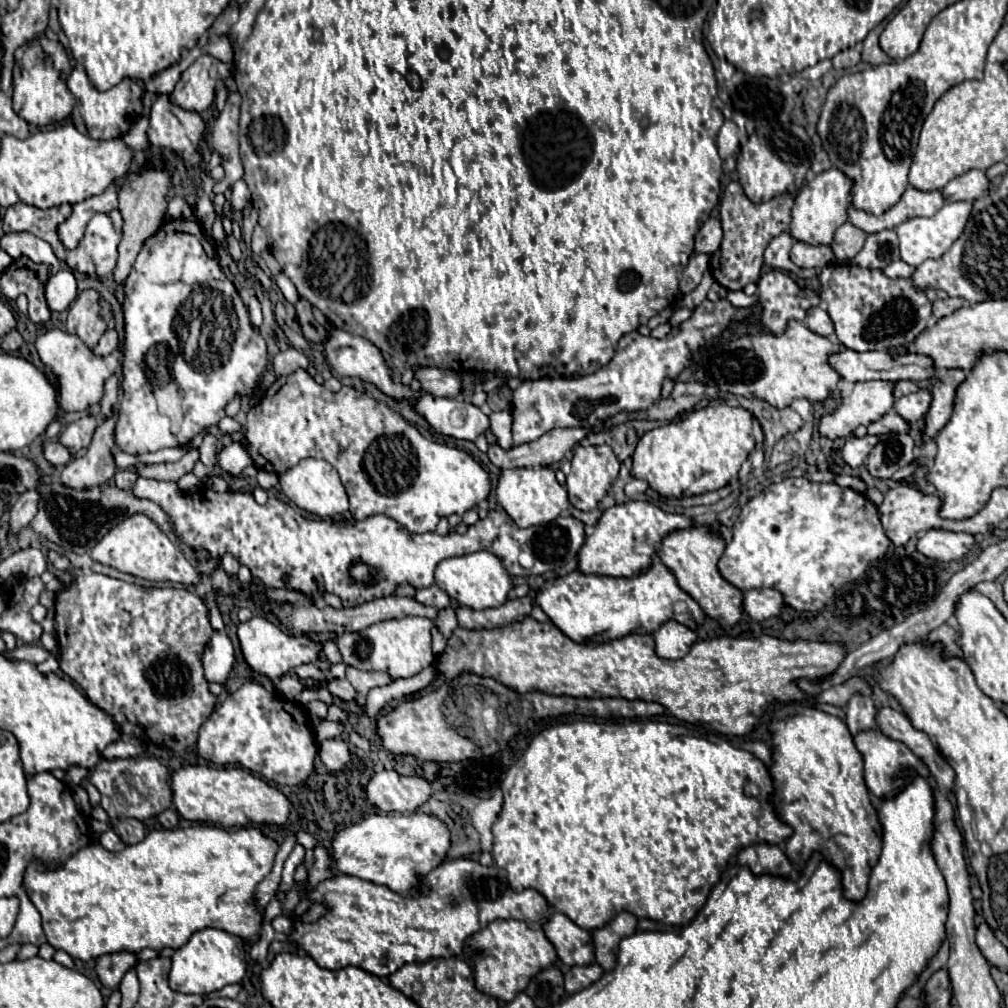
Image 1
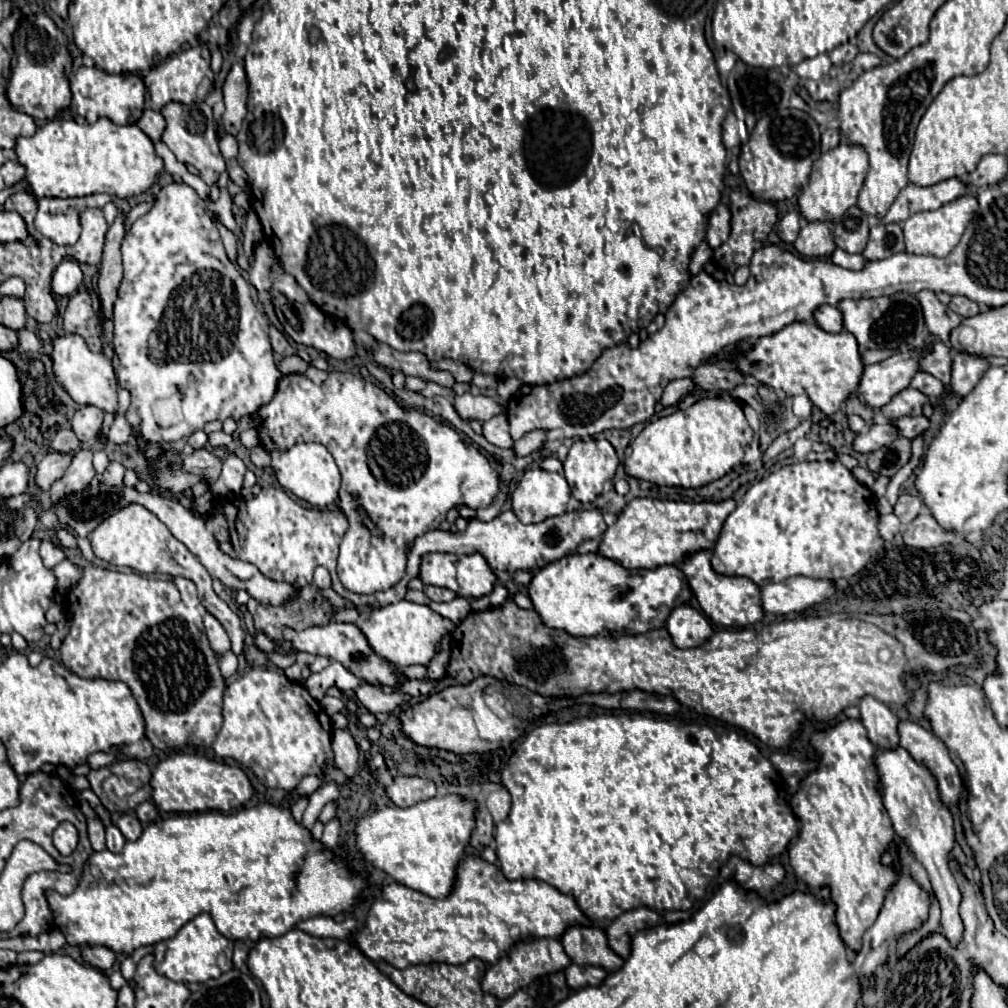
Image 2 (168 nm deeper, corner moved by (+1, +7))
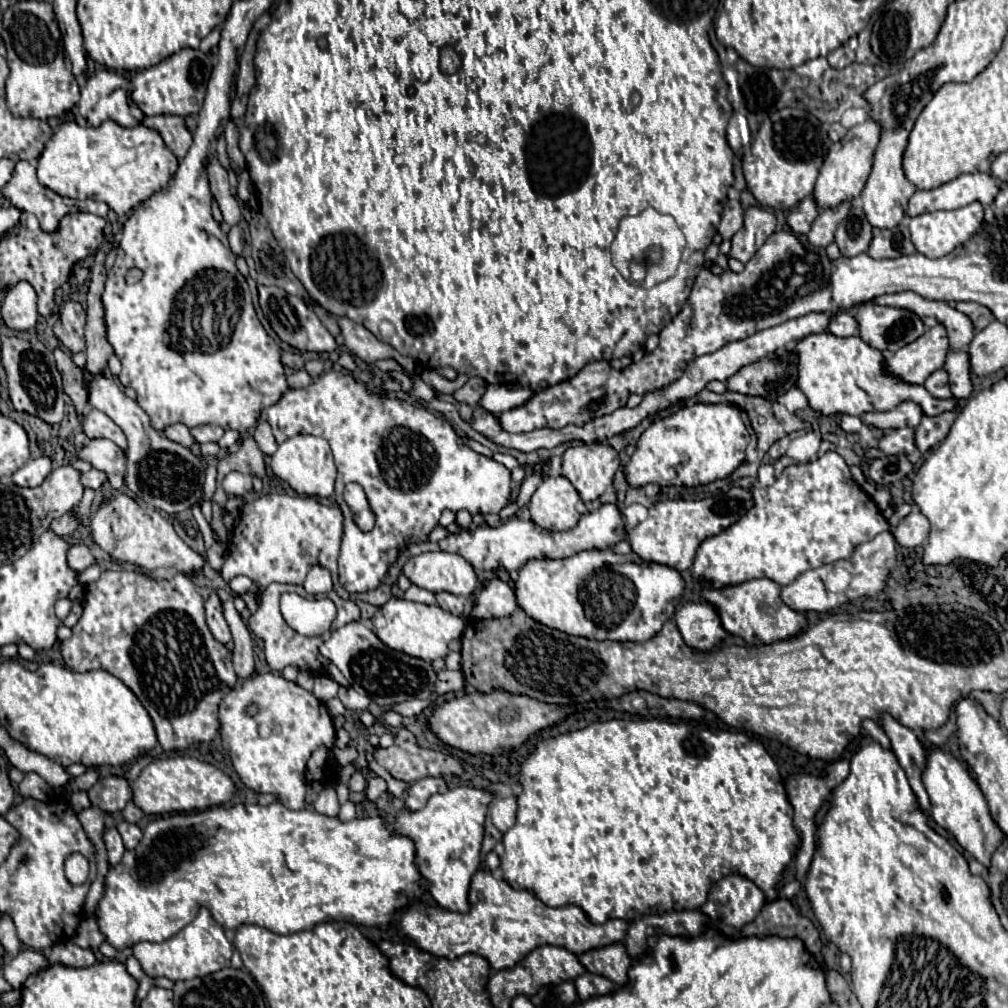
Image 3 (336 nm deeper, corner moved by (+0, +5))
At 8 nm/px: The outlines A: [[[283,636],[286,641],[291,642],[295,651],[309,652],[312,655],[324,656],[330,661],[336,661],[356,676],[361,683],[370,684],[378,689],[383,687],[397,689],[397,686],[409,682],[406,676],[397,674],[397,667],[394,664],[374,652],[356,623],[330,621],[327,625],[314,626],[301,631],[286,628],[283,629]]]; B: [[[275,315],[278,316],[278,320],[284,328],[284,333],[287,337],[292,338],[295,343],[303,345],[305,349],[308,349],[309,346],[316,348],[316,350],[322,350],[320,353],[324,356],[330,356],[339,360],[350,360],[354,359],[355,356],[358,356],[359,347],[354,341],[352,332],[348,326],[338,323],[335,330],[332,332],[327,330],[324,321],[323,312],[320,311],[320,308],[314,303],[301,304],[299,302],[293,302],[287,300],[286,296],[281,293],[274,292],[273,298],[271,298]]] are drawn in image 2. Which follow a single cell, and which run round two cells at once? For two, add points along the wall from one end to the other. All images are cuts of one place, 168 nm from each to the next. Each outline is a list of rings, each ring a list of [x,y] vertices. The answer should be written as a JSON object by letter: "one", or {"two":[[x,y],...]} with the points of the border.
{"A":"one","B":"one"}

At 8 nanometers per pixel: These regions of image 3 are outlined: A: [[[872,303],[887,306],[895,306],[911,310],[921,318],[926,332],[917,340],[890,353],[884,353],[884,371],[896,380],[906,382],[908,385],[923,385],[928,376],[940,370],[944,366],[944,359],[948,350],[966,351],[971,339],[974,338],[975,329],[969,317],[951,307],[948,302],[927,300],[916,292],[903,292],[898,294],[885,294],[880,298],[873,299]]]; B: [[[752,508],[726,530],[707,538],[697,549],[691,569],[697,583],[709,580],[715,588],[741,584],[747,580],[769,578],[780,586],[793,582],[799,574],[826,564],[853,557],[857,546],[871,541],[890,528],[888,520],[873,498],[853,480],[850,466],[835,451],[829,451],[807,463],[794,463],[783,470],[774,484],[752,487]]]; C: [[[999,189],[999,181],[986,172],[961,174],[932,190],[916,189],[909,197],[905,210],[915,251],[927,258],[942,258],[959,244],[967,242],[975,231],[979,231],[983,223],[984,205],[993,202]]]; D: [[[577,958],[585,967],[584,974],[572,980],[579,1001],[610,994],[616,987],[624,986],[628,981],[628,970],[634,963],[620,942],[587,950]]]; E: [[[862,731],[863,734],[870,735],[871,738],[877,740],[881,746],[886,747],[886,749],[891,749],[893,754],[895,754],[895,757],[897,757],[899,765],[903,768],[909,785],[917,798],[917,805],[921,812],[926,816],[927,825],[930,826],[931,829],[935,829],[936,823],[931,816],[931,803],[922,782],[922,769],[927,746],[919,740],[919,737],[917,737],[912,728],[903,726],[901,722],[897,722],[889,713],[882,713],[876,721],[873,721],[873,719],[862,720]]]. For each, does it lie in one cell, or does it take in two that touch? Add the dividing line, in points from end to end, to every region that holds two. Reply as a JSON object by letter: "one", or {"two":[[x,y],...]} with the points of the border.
{"A":{"two":[[926,329],[938,324],[941,325],[945,331],[950,349]]},"B":"one","C":{"two":[[983,205],[976,200],[955,209],[926,211],[913,216],[909,220]]},"D":{"two":[[585,971],[588,970],[593,973],[602,974],[616,986]]},"E":{"two":[[876,720],[876,723],[888,737],[890,748]]}}

